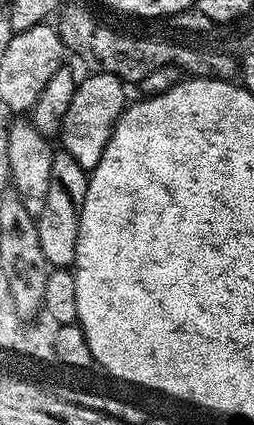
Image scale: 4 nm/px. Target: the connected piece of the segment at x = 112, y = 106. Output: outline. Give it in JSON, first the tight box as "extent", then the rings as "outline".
{"extent":[58,72,126,170],"outline":[[[93,72],[85,75],[74,90],[74,99],[70,102],[70,110],[66,110],[64,125],[60,128],[58,137],[62,142],[63,151],[78,162],[85,170],[91,170],[102,162],[102,154],[112,137],[112,131],[120,121],[120,116],[126,107],[124,100],[124,89],[126,84],[123,80],[110,73]]]}

